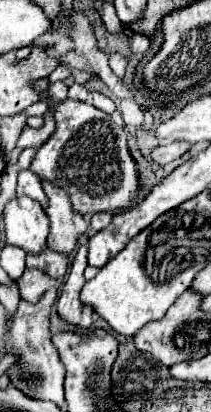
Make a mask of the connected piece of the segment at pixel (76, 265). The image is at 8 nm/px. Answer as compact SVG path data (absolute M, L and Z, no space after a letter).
M84 242L84 244L80 244L80 248L74 256L70 274L64 282L60 298L58 298L60 318L76 328L90 328L92 326L92 308L88 304L80 302L80 292L86 284L86 280L84 280L84 268L88 266L86 256L88 256L88 246Z

